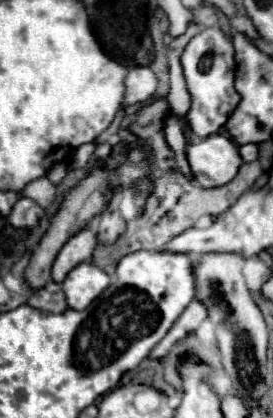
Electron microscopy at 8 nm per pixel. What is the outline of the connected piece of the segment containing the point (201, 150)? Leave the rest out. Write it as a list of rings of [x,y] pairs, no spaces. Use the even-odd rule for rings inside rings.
[[[213,134],[201,142],[191,144],[187,148],[187,158],[193,178],[203,188],[229,184],[243,164],[237,144],[223,134]]]

